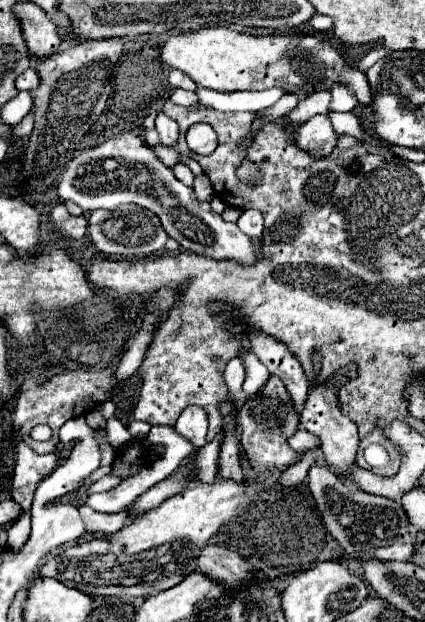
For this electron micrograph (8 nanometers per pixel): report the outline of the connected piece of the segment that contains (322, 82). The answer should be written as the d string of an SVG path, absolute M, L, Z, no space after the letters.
M203 27L199 31L189 31L181 35L173 35L167 39L167 43L161 49L161 59L171 65L173 69L185 71L199 87L233 93L233 91L263 91L271 87L279 87L285 93L315 93L321 89L331 89L333 85L347 85L359 103L369 105L371 103L371 89L367 83L367 77L363 71L353 69L347 65L347 61L325 41L317 39L315 35L303 35L303 33L289 33L289 35L247 35L237 33L227 27Z

